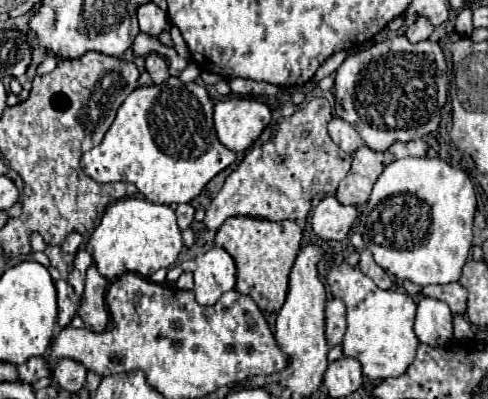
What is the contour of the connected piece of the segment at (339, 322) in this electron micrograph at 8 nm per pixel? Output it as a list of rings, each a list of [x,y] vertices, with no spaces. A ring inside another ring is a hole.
[[[330,300],[326,304],[326,340],[328,346],[342,344],[346,334],[346,308],[342,300]]]

